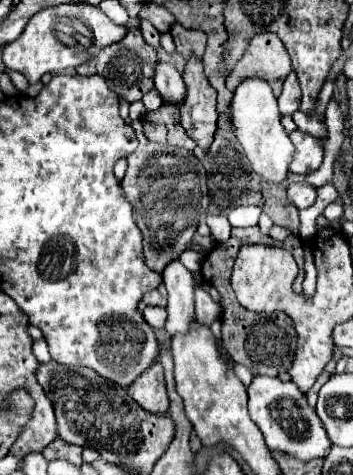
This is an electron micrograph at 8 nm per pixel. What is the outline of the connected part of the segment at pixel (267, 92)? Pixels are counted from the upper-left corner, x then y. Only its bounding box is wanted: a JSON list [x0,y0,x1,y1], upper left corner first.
[232,78,294,184]

